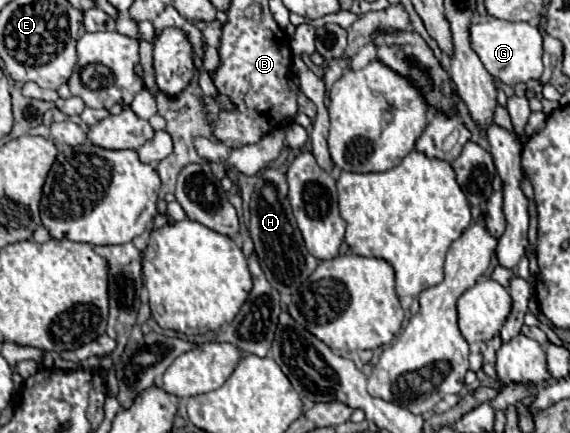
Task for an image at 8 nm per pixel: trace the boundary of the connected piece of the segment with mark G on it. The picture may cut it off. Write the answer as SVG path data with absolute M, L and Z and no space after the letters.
M490 17L486 23L476 23L470 27L470 39L482 65L494 79L510 87L514 87L516 83L528 83L530 79L540 79L544 47L542 47L542 33L538 31L536 25L524 21L520 23L500 21Z

